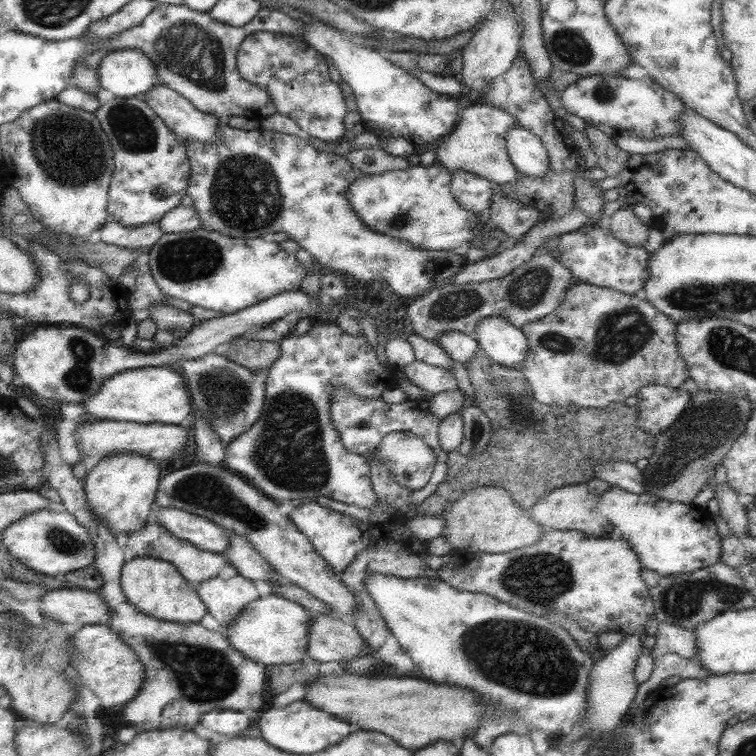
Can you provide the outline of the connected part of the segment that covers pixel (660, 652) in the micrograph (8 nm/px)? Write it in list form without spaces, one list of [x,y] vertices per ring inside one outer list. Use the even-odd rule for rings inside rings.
[[[659,622],[653,638],[655,638],[653,650],[647,652],[647,656],[653,658],[653,662],[665,654],[675,654],[683,660],[697,658],[697,636],[693,630],[667,624],[667,622]]]

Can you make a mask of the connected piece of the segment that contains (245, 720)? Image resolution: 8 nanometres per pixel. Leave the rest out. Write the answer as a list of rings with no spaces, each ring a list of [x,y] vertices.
[[[213,710],[201,716],[201,726],[213,730],[213,734],[221,736],[235,736],[237,732],[245,732],[249,728],[251,710],[245,712],[229,712],[229,710]]]

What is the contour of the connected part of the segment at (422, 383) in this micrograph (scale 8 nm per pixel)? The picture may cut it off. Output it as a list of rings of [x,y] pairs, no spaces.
[[[411,362],[409,366],[401,368],[407,376],[407,380],[413,386],[419,386],[425,392],[431,394],[439,394],[439,392],[449,392],[449,390],[459,390],[457,382],[453,378],[451,372],[443,370],[443,368],[435,368],[423,362]]]

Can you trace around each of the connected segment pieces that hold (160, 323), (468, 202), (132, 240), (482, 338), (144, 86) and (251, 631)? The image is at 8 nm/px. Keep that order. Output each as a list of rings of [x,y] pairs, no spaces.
[[[157,304],[149,310],[149,320],[155,324],[157,330],[167,330],[167,332],[177,332],[179,334],[187,334],[191,328],[195,328],[195,324],[199,324],[197,318],[191,318],[189,312],[183,312],[179,308],[173,306],[165,306],[165,304]]]
[[[451,172],[451,190],[457,196],[457,204],[469,214],[481,214],[489,208],[491,182],[473,176],[471,172]]]
[[[107,220],[107,224],[99,228],[99,236],[101,236],[101,242],[107,246],[143,250],[143,248],[151,248],[163,236],[163,232],[157,224],[143,224],[143,226],[127,228],[117,222]]]
[[[491,316],[489,320],[481,320],[475,326],[473,338],[477,340],[479,352],[483,352],[491,362],[511,370],[519,370],[521,360],[525,360],[529,352],[523,330],[511,326],[501,318]]]
[[[139,50],[107,52],[97,66],[97,100],[105,104],[113,98],[133,98],[157,84],[153,60]]]
[[[265,596],[253,600],[225,630],[229,644],[241,652],[245,660],[257,662],[259,666],[283,666],[283,664],[297,664],[305,658],[307,652],[307,632],[309,632],[311,616],[305,608],[297,602],[279,598],[279,596]]]

